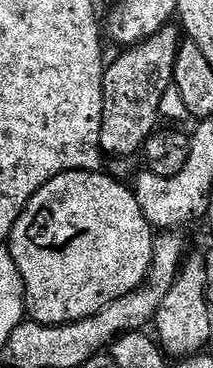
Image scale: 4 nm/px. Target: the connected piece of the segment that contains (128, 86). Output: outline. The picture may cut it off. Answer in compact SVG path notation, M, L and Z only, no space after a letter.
M168 27L159 33L122 50L115 62L106 66L103 74L103 126L100 150L115 157L127 157L144 148L147 140L160 128L159 108L167 88L175 81L175 65L179 62L180 30Z

